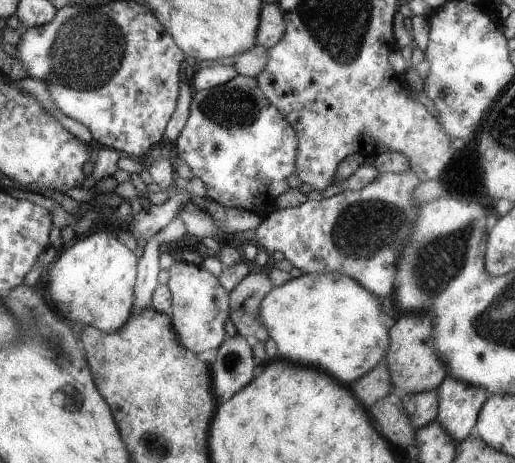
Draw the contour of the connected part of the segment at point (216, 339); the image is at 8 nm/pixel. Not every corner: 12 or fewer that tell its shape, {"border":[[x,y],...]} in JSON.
{"border":[[202,265],[169,270],[170,316],[196,353],[226,339],[229,293]]}

